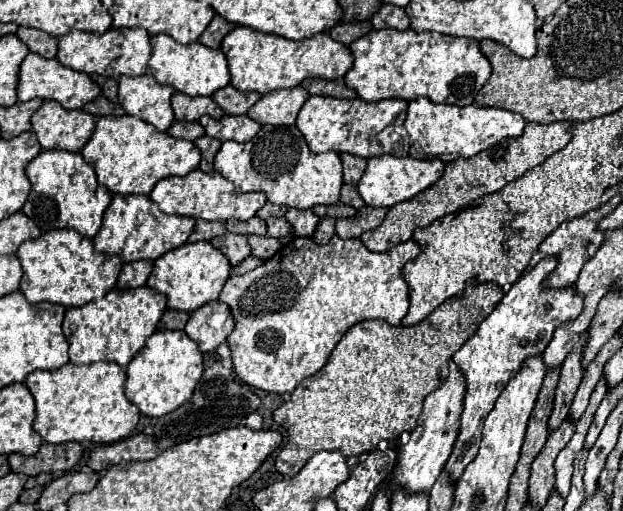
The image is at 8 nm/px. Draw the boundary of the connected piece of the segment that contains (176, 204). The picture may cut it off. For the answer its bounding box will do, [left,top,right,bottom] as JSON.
[149,170,267,220]

